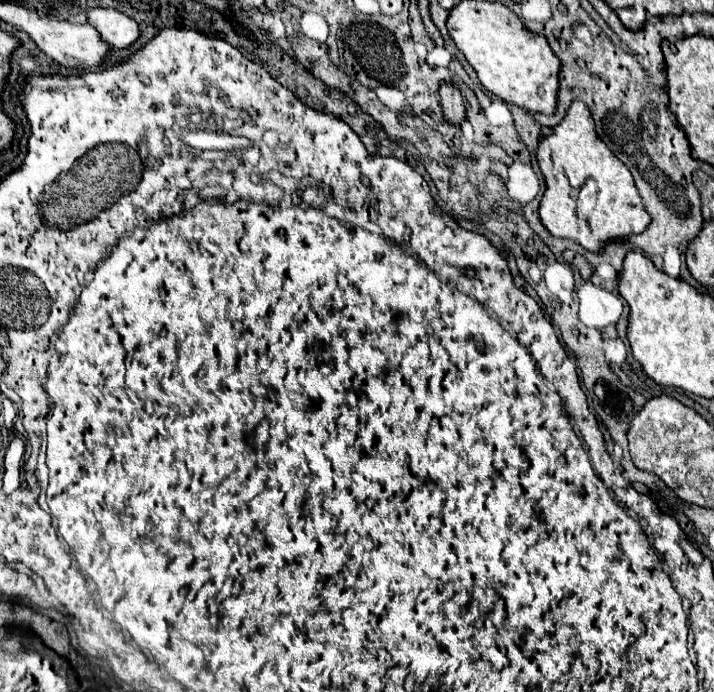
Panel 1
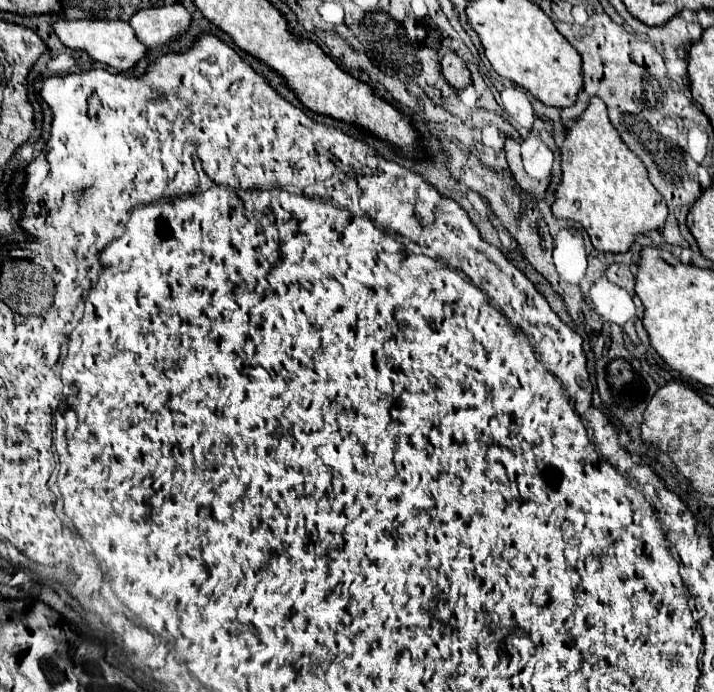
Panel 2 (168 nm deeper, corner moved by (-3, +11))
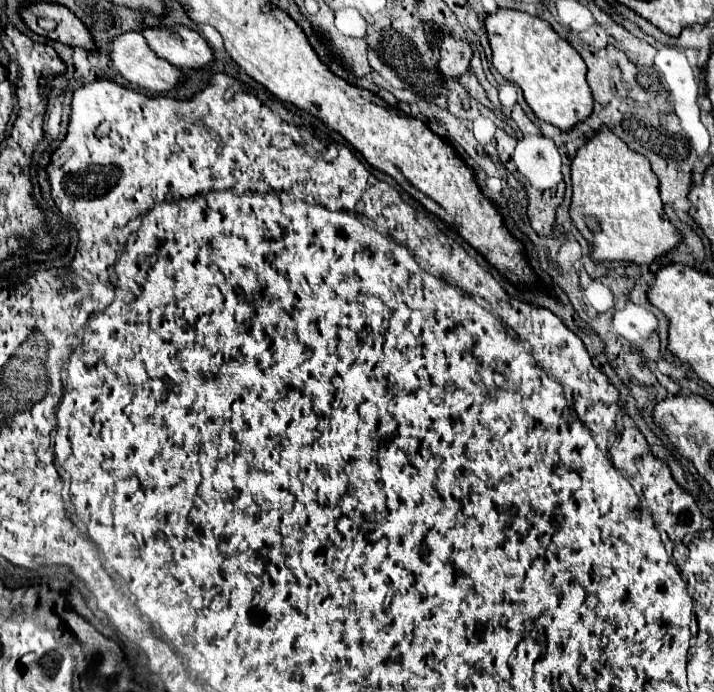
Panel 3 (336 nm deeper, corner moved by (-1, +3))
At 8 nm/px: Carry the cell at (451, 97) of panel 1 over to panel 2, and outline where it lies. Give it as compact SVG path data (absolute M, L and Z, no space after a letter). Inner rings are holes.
M446 51L440 65L442 65L442 75L456 89L464 89L470 83L470 69L466 61L462 61L454 51Z

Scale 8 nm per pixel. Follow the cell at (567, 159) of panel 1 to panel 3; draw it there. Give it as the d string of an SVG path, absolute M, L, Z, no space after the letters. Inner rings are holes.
M608 127L582 145L572 159L572 205L570 217L590 243L592 261L632 261L648 265L674 249L682 237L662 211L658 181L648 159L610 133Z

